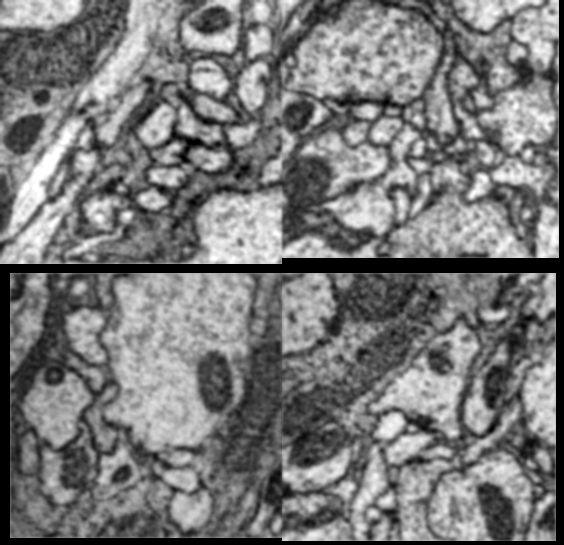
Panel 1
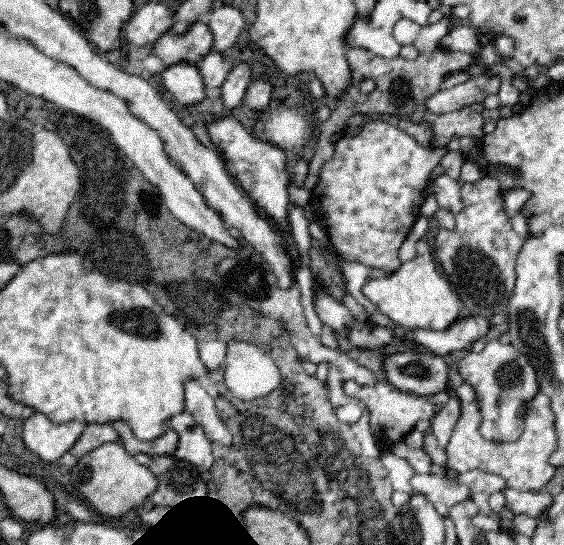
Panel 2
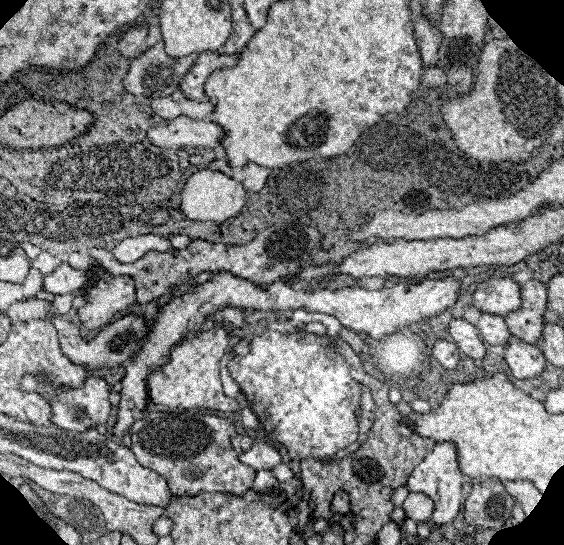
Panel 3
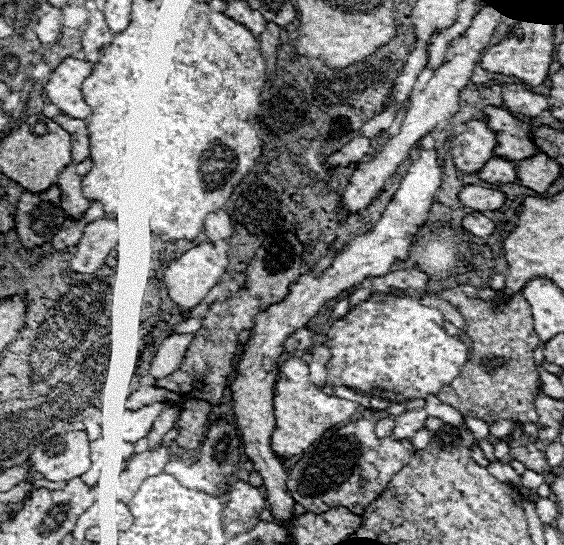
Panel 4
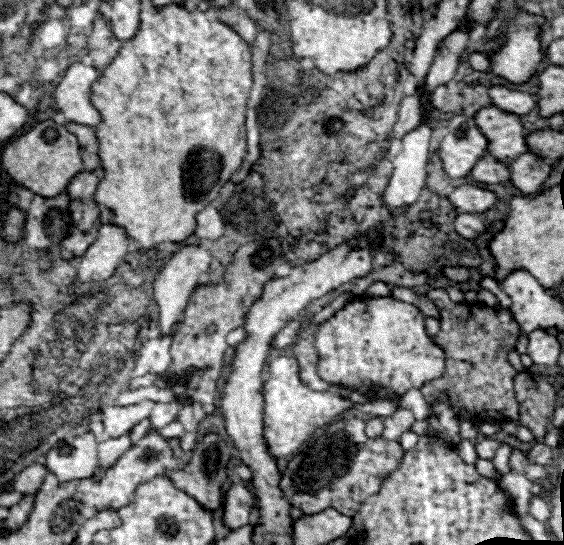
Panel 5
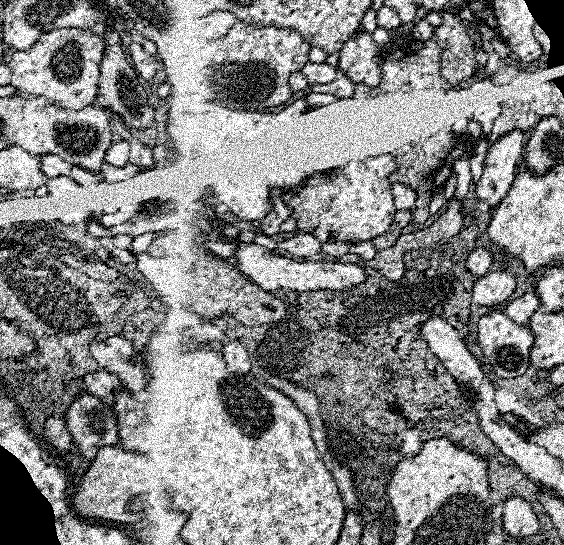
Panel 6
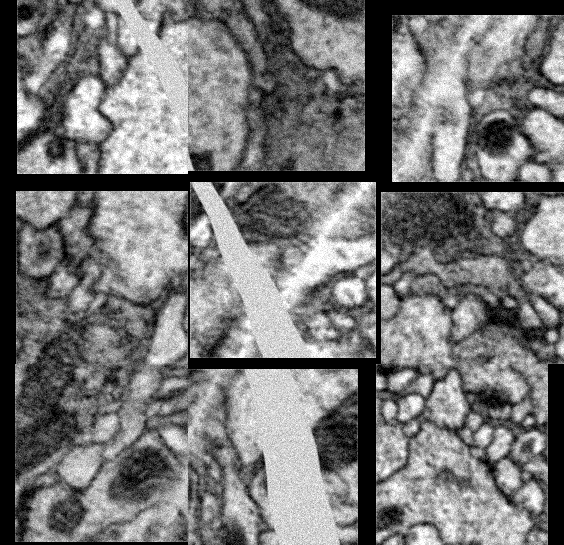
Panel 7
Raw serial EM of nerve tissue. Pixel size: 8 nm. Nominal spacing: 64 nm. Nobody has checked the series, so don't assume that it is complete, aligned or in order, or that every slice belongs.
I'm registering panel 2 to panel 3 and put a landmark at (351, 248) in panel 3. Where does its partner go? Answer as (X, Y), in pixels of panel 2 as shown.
(224, 227)

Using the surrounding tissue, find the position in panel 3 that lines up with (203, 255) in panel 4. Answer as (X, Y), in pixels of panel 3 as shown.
(227, 193)

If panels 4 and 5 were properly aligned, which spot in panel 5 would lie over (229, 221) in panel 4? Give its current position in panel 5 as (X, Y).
(213, 219)

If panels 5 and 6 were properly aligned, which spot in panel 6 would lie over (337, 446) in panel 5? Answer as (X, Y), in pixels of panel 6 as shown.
(256, 88)

